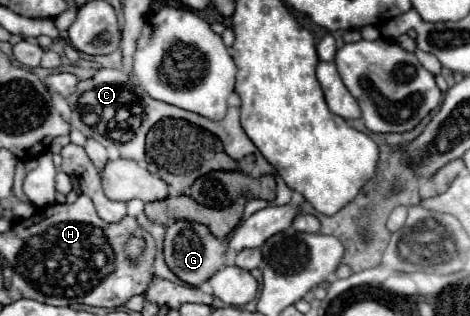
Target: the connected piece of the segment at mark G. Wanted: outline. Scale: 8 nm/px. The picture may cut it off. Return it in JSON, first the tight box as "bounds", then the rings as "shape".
{"bounds":[165,220,225,286],"shape":[[[177,220],[167,226],[165,234],[165,262],[167,266],[187,284],[199,286],[201,282],[209,280],[215,270],[219,270],[225,262],[225,242],[215,238],[205,224]]]}

